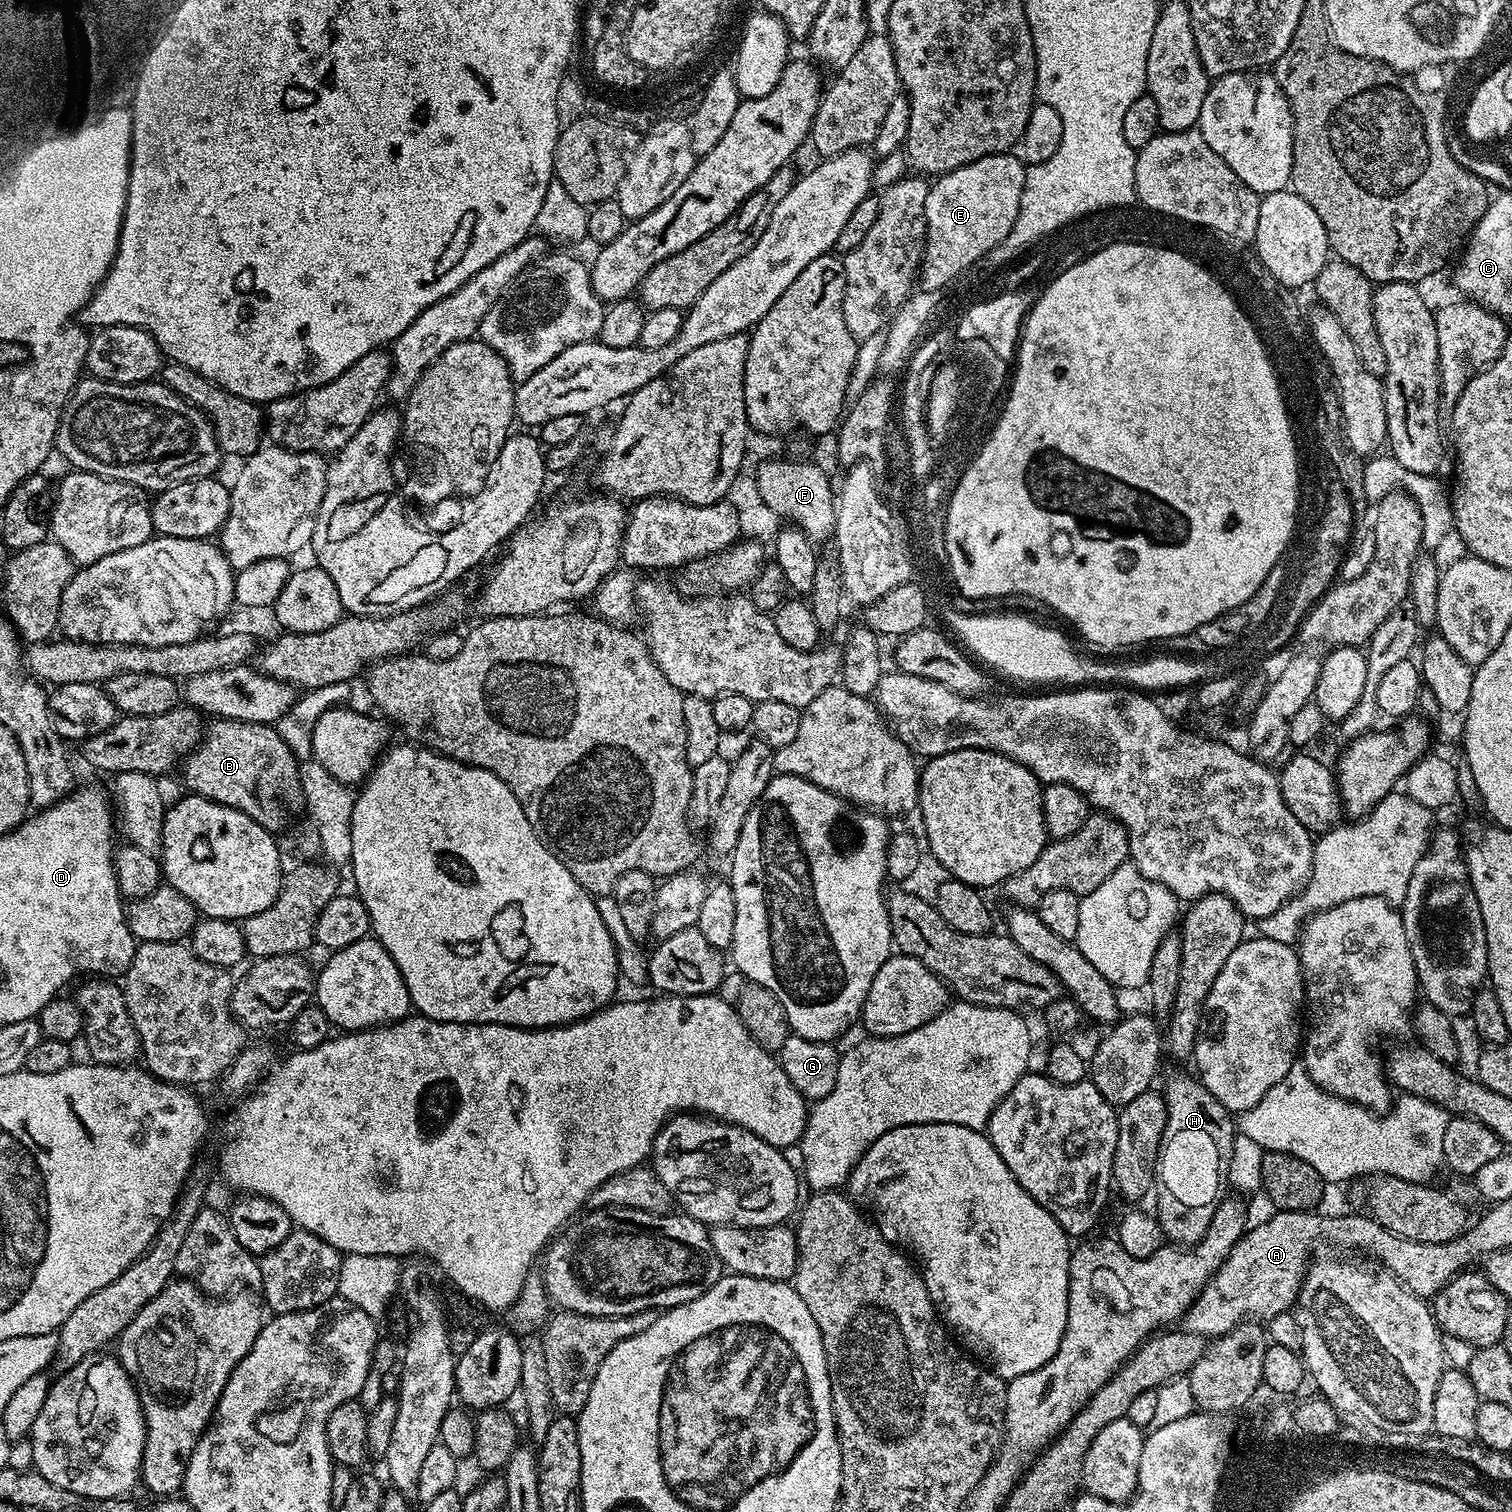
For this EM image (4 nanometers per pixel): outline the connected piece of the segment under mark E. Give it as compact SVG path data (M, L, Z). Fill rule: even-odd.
M999 152L997 156L978 158L946 172L929 187L926 194L926 226L928 238L924 241L924 259L920 262L918 284L921 289L939 293L947 284L955 285L987 252L995 253L1007 241L1018 217L1022 202L1026 165L1019 155Z

